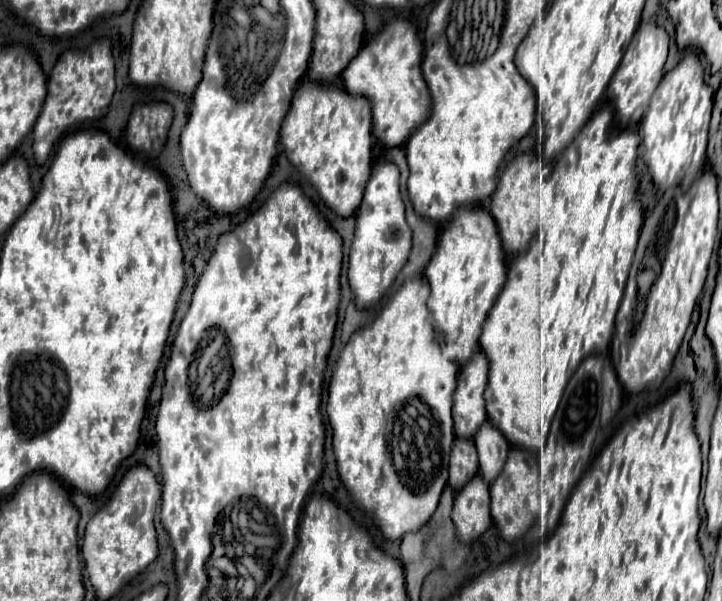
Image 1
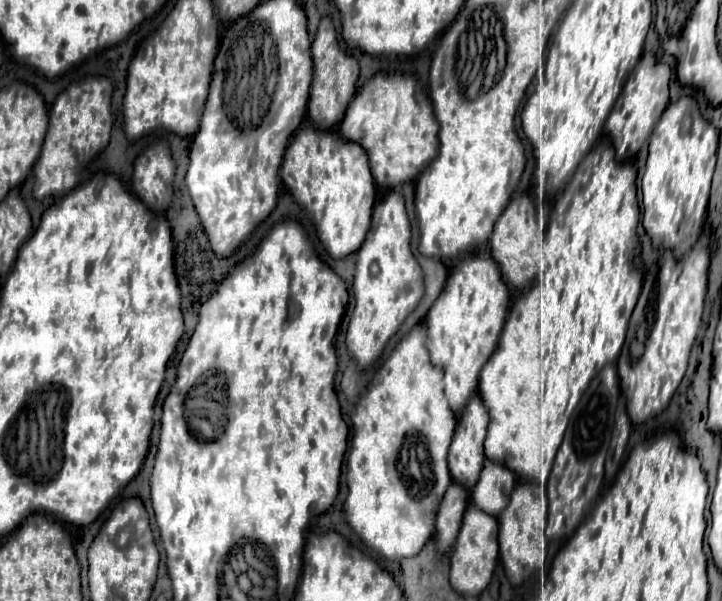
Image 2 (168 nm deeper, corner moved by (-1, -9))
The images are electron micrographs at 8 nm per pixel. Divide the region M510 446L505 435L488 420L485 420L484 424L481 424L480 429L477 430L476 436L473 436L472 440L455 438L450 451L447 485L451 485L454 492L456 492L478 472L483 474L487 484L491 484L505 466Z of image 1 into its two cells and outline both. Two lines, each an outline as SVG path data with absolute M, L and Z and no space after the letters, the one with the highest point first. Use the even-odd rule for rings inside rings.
M488 420L481 424L472 440L477 448L479 472L485 477L486 483L491 484L505 466L511 445L505 435Z
M455 438L450 451L447 485L451 485L456 492L478 472L479 462L474 440Z

